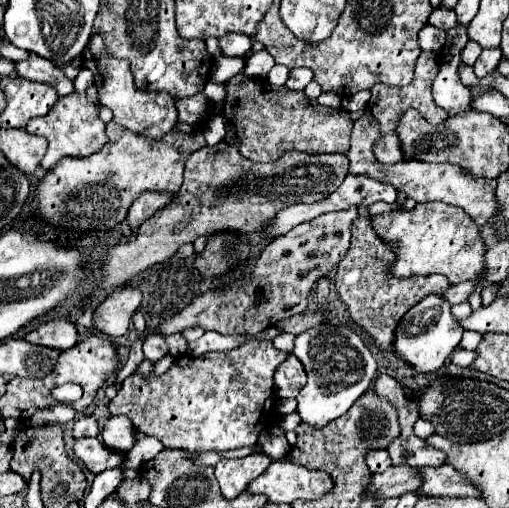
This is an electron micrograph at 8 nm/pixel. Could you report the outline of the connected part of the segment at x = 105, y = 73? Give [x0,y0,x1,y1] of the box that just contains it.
[82,34,178,138]

